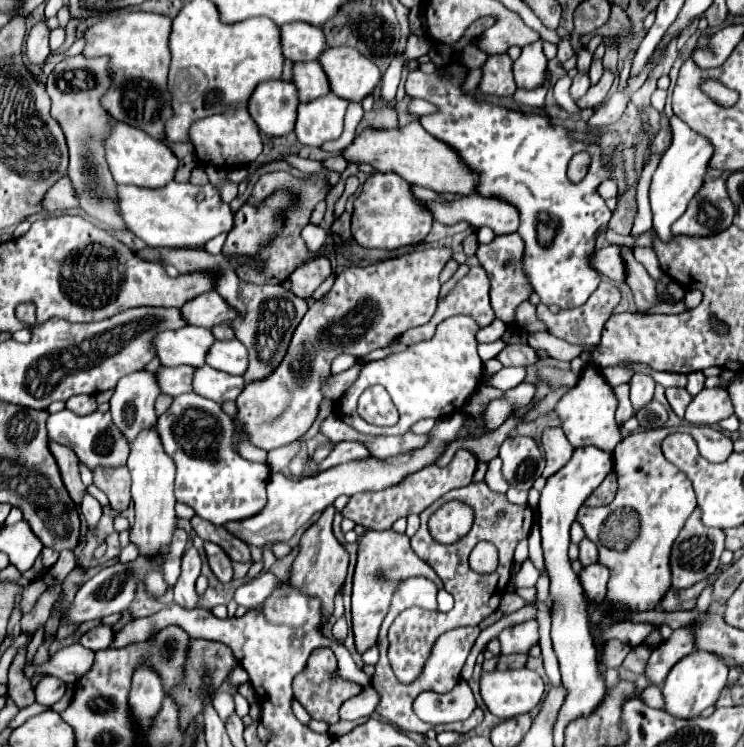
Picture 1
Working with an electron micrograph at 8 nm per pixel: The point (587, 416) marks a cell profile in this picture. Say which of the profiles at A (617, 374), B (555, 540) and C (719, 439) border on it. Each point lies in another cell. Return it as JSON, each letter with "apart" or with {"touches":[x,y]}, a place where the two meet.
{"A":{"touches":[605,379]},"B":{"touches":[595,446]},"C":{"touches":[616,444]}}

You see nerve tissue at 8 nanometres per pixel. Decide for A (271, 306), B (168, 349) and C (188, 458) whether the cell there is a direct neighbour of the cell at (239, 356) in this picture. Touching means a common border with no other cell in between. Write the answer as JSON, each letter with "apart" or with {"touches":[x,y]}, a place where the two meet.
{"A":{"touches":[247,352]},"B":{"touches":[209,350]},"C":"apart"}

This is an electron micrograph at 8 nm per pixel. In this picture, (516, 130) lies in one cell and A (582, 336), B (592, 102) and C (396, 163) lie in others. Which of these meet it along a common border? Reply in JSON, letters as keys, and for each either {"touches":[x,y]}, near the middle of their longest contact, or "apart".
{"A":{"touches":[586,300]},"B":"apart","C":{"touches":[452,149]}}

